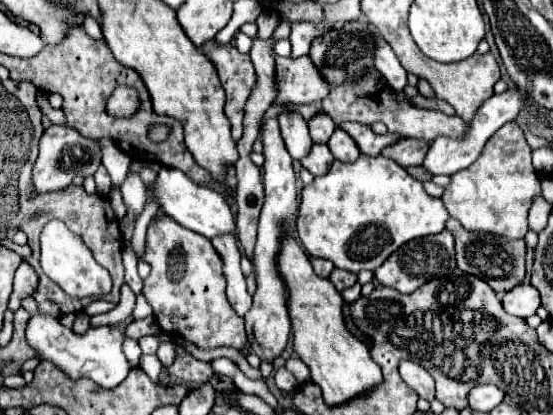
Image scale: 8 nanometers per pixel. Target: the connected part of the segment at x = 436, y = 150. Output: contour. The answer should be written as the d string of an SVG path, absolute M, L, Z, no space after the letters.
M516 88L516 90L506 90L502 94L494 94L492 98L488 98L474 114L474 118L468 124L468 134L464 134L464 138L448 138L448 136L440 136L430 144L430 150L424 158L424 168L432 174L456 174L458 170L464 170L466 166L470 166L472 162L476 162L476 158L480 156L486 140L498 130L502 128L506 122L516 120L516 116L520 114L522 106L526 104L526 96L524 90Z

